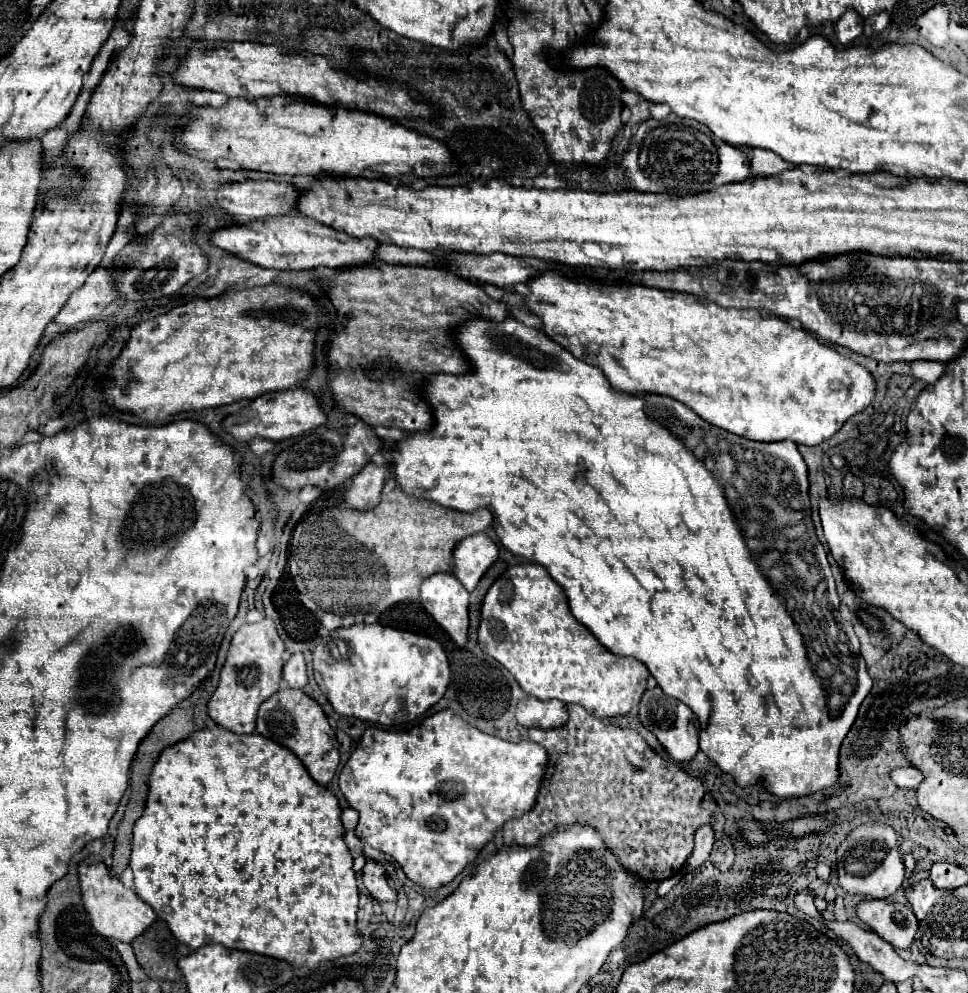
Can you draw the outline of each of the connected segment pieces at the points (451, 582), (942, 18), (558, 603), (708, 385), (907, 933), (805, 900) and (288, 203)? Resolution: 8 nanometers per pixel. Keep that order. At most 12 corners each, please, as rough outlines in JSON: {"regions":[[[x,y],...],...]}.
{"regions":[[[452,573],[420,585],[420,603],[464,647],[468,591]],[[932,7],[916,19],[916,29],[932,45],[948,41],[948,13]],[[542,565],[508,567],[478,643],[542,701],[596,719],[648,669],[570,613]],[[546,269],[524,305],[628,395],[820,445],[874,379],[804,329]],[[860,901],[856,915],[884,941],[910,947],[918,921],[906,905]],[[800,891],[794,903],[812,919],[824,921],[814,907],[814,895]],[[246,179],[218,189],[218,207],[242,221],[296,211],[300,189]]]}

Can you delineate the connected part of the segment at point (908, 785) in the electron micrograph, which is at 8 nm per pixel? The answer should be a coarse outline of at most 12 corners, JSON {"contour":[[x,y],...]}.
{"contour":[[896,767],[890,777],[900,789],[922,781],[914,767]]}

